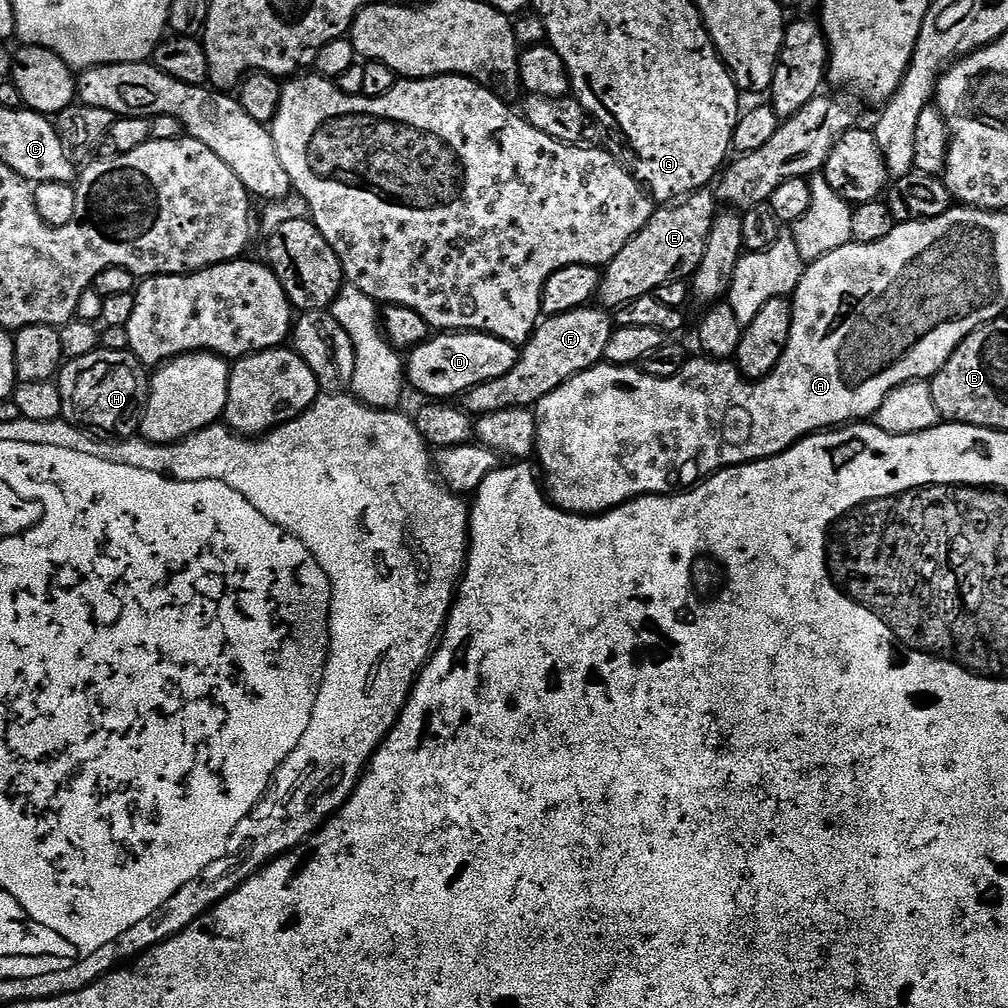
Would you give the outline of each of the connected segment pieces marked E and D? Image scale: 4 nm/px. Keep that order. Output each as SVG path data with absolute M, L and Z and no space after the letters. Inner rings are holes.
M708 190L693 192L671 206L657 207L640 233L626 242L626 246L622 246L603 269L599 303L605 309L615 310L643 296L653 295L665 282L692 277L698 270L698 262L702 262L706 238L710 238L710 226L717 211L717 197Z
M487 332L436 334L413 347L406 356L406 380L424 398L460 398L474 386L510 374L520 357L517 345Z

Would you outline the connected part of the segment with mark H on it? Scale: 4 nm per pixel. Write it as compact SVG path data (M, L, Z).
M99 347L82 358L68 360L58 373L58 383L62 394L63 419L72 427L88 433L93 438L107 438L112 442L131 440L139 433L144 404L148 401L150 376L145 365L131 352L115 352Z

